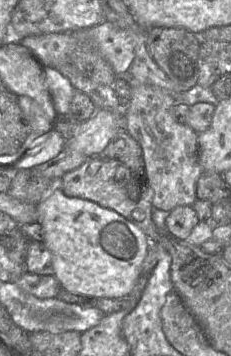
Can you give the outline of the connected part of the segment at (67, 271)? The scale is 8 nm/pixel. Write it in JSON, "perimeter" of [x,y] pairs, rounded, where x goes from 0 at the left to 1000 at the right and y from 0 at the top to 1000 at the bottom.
{"perimeter":[[[238,522],[156,581],[165,624],[182,638],[182,680],[221,711],[229,775],[264,809],[390,840],[541,837],[571,823],[654,685],[597,635],[403,565],[294,553],[260,522]]]}

